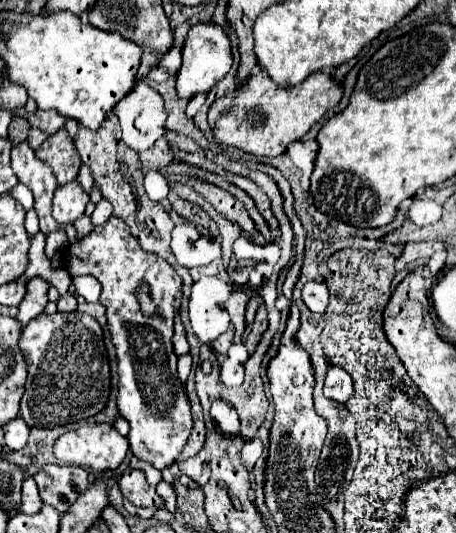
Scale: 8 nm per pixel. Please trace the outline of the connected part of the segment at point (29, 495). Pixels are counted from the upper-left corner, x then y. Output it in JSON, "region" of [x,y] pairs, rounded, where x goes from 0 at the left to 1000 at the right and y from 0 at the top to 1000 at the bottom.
{"region":[[[57,897],[53,904],[53,919],[48,919],[48,946],[39,953],[39,961],[57,961],[57,964],[79,964],[92,953],[92,934],[83,931],[83,912],[70,897]]]}

